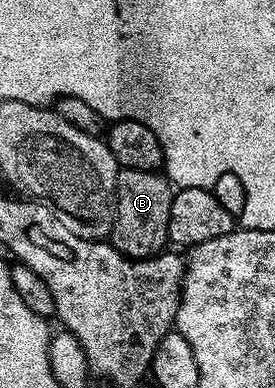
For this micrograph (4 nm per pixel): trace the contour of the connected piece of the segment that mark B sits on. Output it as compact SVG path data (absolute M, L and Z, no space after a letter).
M125 170L116 175L116 223L111 245L130 258L150 258L165 249L170 224L170 204L174 187L163 173L155 170Z

